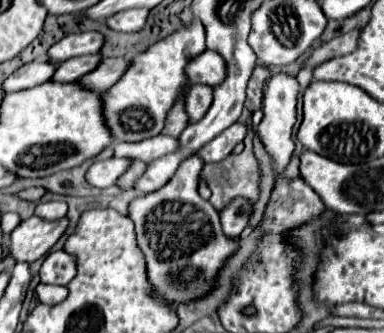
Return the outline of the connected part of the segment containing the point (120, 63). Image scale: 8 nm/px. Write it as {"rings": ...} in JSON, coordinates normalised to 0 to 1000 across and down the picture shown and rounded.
{"rings":[[[271,174],[250,210],[240,210],[208,240],[208,252],[250,276],[276,276],[318,234],[333,192],[339,192],[333,174]]]}

